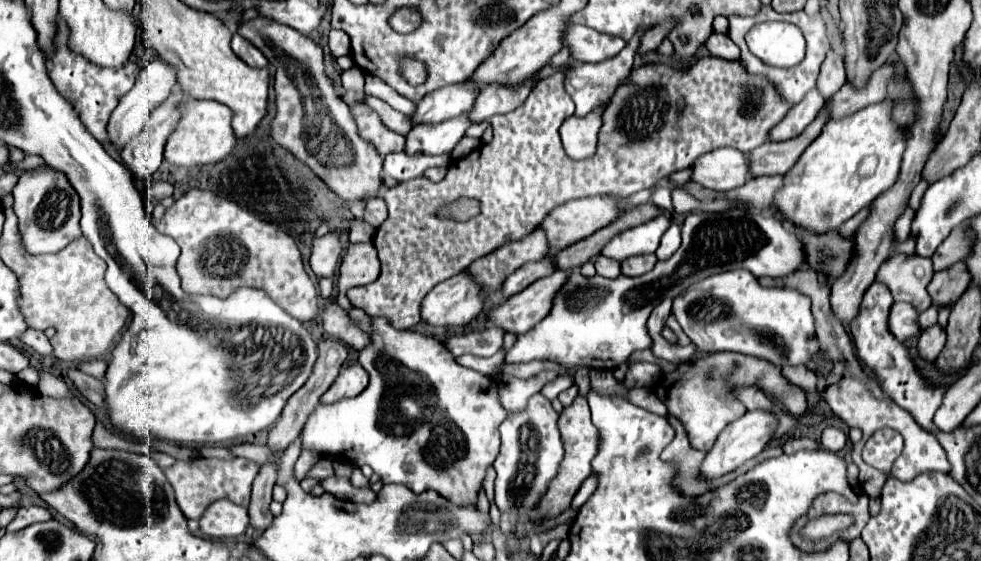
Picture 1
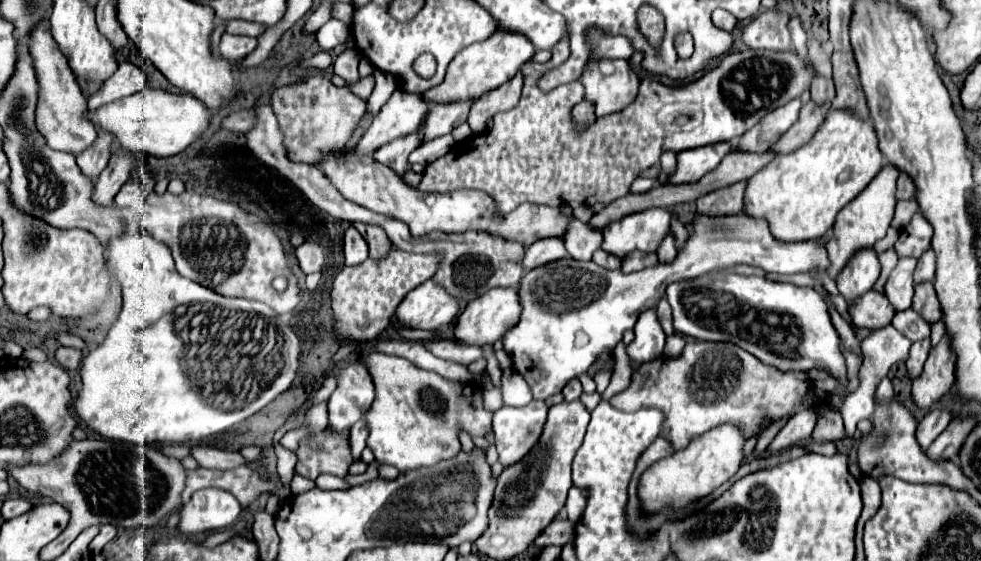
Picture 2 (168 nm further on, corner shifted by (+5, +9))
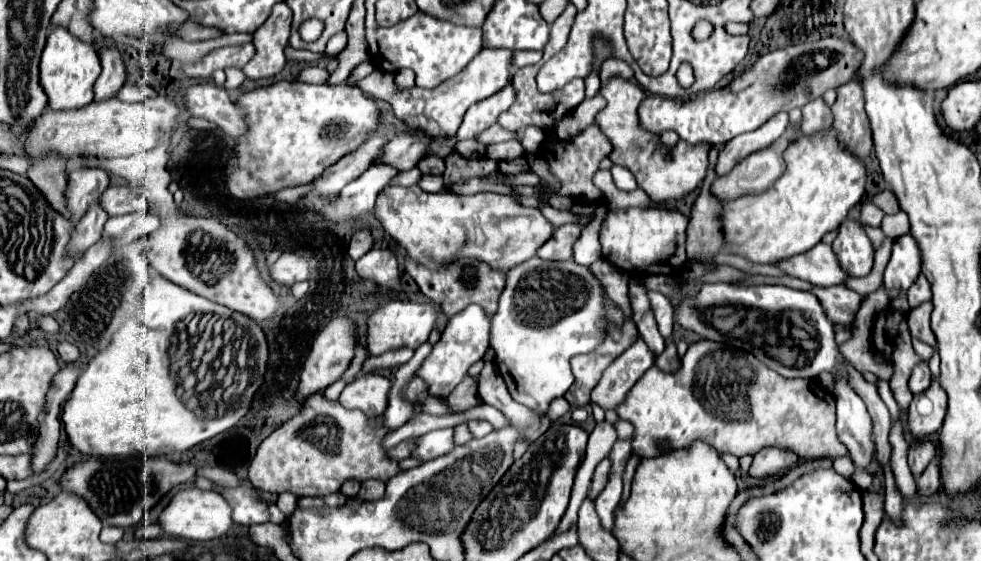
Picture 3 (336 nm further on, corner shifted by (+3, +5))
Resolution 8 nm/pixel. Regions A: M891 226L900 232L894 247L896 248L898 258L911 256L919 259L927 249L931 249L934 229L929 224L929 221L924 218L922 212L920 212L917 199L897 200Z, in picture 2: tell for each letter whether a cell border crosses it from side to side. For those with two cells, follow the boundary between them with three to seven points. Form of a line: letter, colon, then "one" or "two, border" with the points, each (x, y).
A: two, border (919, 210), (904, 226), (898, 229)

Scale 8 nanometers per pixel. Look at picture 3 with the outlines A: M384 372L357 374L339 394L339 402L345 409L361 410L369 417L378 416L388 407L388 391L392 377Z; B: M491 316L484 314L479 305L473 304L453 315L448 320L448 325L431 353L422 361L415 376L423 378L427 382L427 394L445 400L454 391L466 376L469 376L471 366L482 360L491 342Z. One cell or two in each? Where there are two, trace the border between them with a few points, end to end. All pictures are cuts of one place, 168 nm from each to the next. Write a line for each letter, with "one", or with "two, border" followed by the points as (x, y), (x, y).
A: one
B: one

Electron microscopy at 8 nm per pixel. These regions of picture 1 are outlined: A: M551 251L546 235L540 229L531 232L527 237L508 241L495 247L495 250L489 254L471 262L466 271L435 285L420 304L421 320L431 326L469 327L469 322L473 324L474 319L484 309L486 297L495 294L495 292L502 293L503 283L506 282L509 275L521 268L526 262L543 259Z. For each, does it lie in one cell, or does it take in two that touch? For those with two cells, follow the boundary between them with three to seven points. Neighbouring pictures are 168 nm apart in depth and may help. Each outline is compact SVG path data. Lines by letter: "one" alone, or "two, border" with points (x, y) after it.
A: two, border (466, 271), (468, 276), (479, 287), (480, 292), (486, 296)

